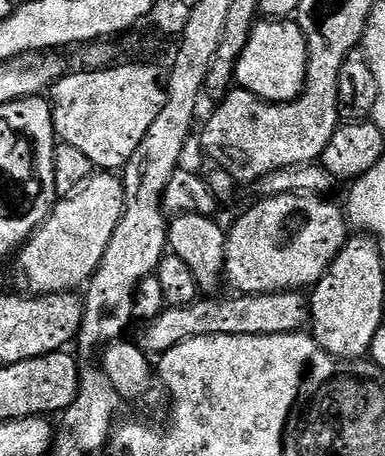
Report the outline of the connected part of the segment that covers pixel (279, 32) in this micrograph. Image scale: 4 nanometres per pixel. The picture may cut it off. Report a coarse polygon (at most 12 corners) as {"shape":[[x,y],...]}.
{"shape":[[261,20],[235,82],[264,102],[290,102],[307,80],[296,20]]}

